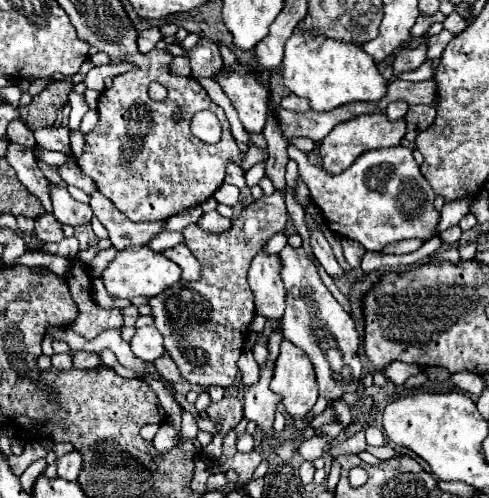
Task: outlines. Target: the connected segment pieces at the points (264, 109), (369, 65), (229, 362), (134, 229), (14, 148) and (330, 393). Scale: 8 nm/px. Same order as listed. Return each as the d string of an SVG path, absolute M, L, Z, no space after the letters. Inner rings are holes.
M238 64L234 72L226 68L216 76L224 94L230 98L236 108L240 122L246 132L260 134L266 124L268 114L268 88L264 88L264 80L256 80L256 72L244 64Z
M302 22L286 42L282 78L286 88L300 98L308 98L314 110L332 110L354 100L374 102L386 92L386 82L370 54L352 42L334 40L324 34L310 34L304 30Z
M276 190L270 196L262 196L246 206L234 220L232 228L224 234L208 234L198 226L184 228L186 246L202 264L202 280L176 282L160 296L150 300L156 328L164 336L164 346L170 358L176 362L184 380L198 386L228 388L238 374L238 358L248 336L248 324L254 318L254 296L248 288L248 268L256 252L280 230L288 220L284 196ZM184 336L206 336L204 344L184 350Z
M94 192L90 196L90 206L92 206L95 217L104 224L104 228L110 234L110 242L114 244L116 250L126 250L130 246L140 246L146 244L154 234L162 232L164 220L162 222L132 222L128 220L106 196L100 192Z
M12 144L6 148L4 158L16 170L18 180L28 188L28 192L40 198L42 210L52 212L52 202L48 202L48 180L44 178L42 170L36 166L34 152L20 144Z
M286 246L280 252L280 258L284 264L282 280L288 292L286 312L282 316L284 338L294 342L298 348L302 348L308 354L316 370L320 396L324 396L328 402L334 402L344 392L356 392L362 382L362 364L358 356L360 338L352 316L338 304L332 292L324 286L316 266L312 264L312 260L306 256L302 248Z

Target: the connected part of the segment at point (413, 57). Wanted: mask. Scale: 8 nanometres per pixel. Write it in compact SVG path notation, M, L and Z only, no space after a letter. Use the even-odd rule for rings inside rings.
M426 44L414 48L414 50L402 50L392 68L394 68L394 76L400 76L404 72L412 72L412 70L418 70L422 64L426 62Z

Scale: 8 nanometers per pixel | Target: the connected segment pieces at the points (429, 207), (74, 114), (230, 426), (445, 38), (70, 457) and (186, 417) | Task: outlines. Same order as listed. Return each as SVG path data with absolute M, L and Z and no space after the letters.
M406 146L364 152L352 168L346 168L336 176L330 176L320 166L300 158L298 172L328 228L342 238L360 242L366 250L380 250L380 242L398 242L406 238L428 240L434 234L440 218L434 210L436 196L422 176L412 150Z
M70 92L70 106L71 112L68 126L70 131L78 130L83 116L88 112L88 106L84 102L84 96L82 94L76 94L76 92Z
M224 396L224 400L218 404L212 402L206 412L208 412L208 418L216 424L218 434L222 434L222 436L226 436L230 430L234 430L244 414L238 398L230 398L230 396Z
M442 30L438 36L430 36L428 38L428 60L438 60L446 48L446 44L454 38L452 32Z
M70 452L62 458L58 458L58 476L64 478L64 480L74 482L74 480L78 480L82 466L84 466L82 454L80 452Z
M182 412L182 438L196 438L198 426L190 412Z

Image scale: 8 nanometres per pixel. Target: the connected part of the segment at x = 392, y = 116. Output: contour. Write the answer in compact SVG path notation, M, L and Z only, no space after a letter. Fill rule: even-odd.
M392 102L388 108L386 108L386 116L388 120L398 120L398 118L404 118L404 112L408 110L408 106L404 102Z

